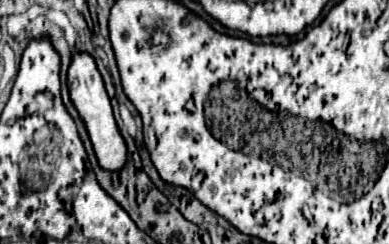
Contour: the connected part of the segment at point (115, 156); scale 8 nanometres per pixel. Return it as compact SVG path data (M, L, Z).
M75 54L73 62L69 66L69 72L67 72L67 82L69 82L71 100L73 100L79 116L81 116L81 120L87 126L89 138L93 142L93 150L95 150L97 160L99 160L99 166L103 170L109 170L109 172L119 172L127 164L127 146L125 146L125 140L123 140L123 136L115 124L111 102L109 102L109 96L105 92L103 78L95 66L95 60L89 54Z

